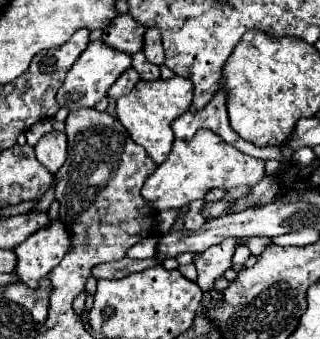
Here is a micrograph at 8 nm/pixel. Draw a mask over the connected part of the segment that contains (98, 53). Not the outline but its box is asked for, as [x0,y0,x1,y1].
[57,40,131,112]

